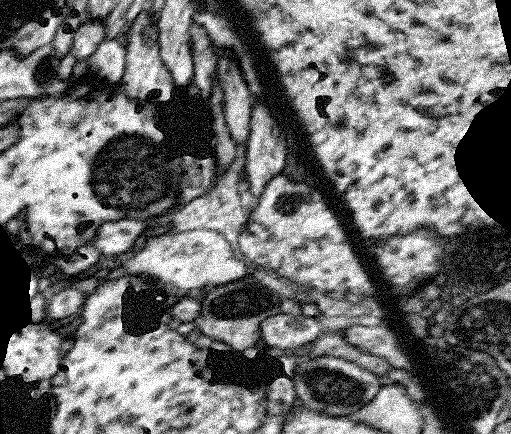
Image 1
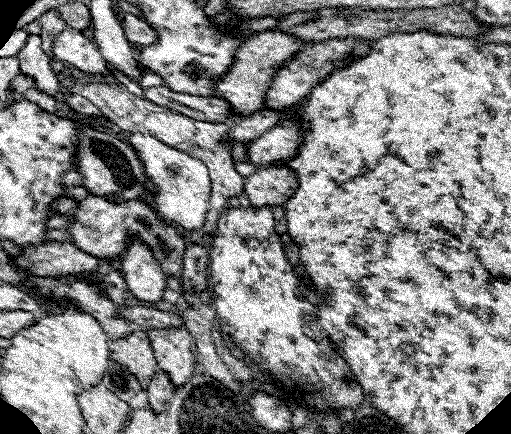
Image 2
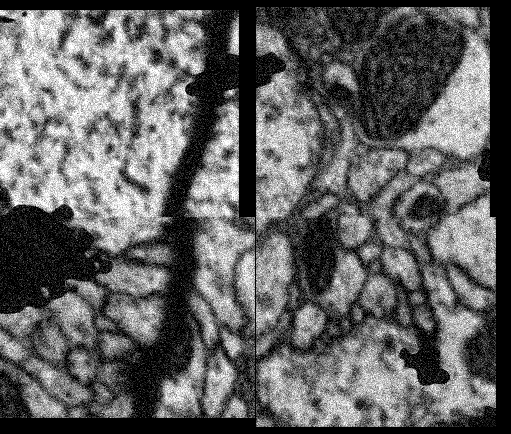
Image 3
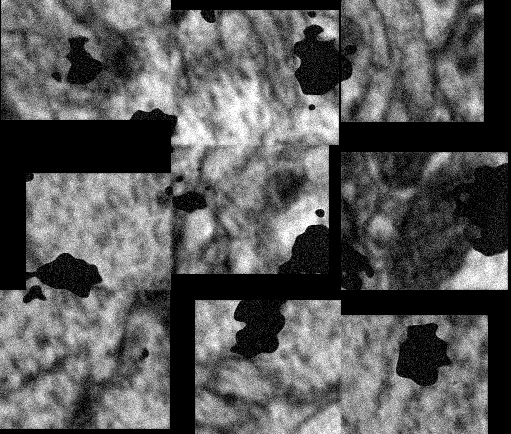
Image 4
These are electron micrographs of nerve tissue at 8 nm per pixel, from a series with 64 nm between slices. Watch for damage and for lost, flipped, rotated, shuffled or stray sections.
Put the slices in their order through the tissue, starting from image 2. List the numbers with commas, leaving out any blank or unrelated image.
2, 4, 3, 1

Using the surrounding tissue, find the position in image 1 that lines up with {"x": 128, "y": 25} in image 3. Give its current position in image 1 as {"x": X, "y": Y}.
{"x": 402, "y": 43}

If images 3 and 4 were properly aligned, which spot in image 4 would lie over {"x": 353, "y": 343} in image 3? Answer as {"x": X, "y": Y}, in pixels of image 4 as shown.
{"x": 209, "y": 72}

